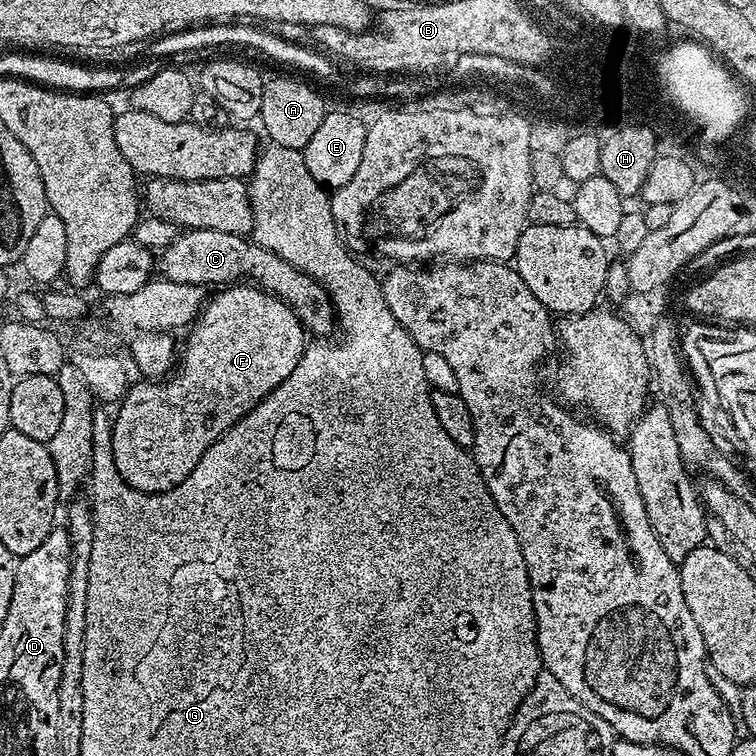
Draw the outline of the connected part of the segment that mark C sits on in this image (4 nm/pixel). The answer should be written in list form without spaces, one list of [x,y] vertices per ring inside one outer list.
[[[190,228],[181,231],[170,246],[162,249],[158,256],[158,272],[163,279],[170,282],[186,282],[187,284],[202,284],[205,286],[231,286],[241,282],[251,282],[255,287],[269,292],[279,300],[285,300],[294,310],[294,314],[300,319],[309,333],[320,332],[324,328],[324,300],[326,304],[326,293],[324,288],[310,274],[306,274],[301,268],[295,268],[286,258],[270,250],[258,246],[248,236],[238,234],[222,234],[222,230],[198,230]]]

